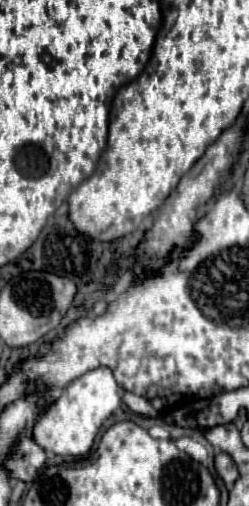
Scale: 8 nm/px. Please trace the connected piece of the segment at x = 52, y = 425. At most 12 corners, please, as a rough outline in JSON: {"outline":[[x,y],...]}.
{"outline":[[109,367],[71,385],[37,419],[55,455],[89,453],[123,389]]}

